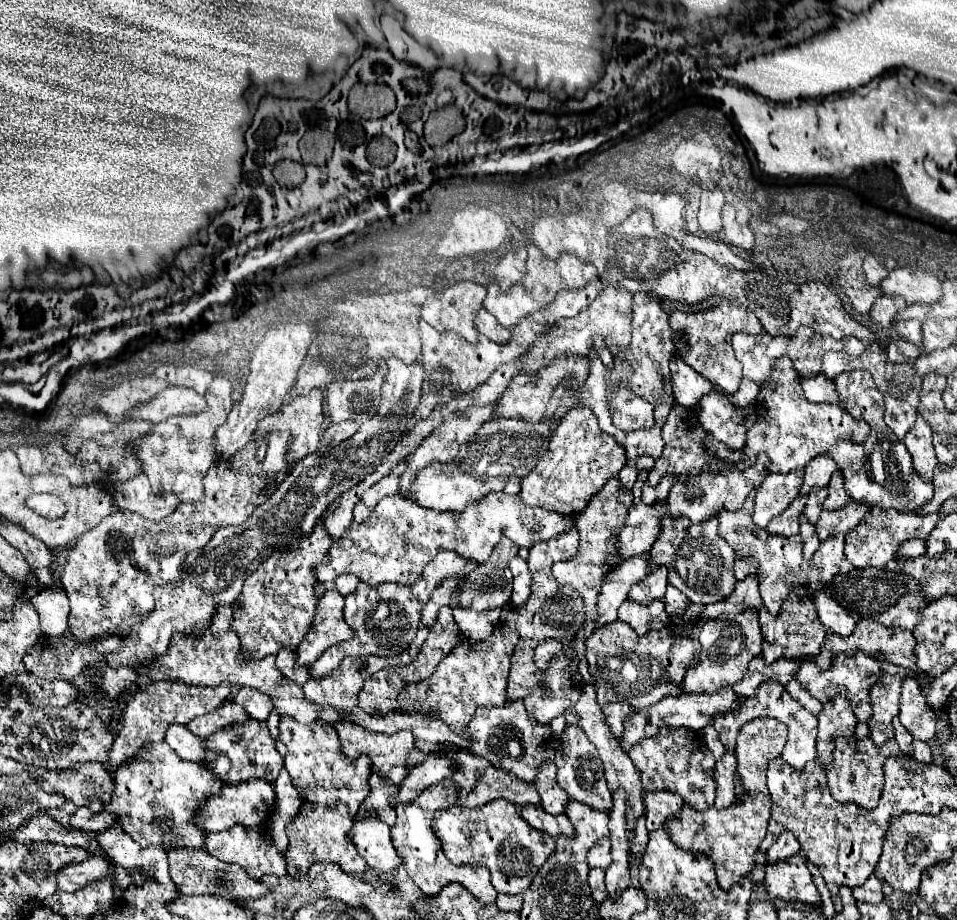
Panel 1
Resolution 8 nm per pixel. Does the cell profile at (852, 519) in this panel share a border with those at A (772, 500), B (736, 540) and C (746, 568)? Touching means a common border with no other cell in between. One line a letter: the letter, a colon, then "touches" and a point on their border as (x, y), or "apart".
A: apart
B: touches (833, 534)
C: apart

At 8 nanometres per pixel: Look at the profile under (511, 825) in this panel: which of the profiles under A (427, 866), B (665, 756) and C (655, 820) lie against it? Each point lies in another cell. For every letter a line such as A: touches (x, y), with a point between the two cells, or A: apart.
A: touches (462, 864)
B: apart
C: apart

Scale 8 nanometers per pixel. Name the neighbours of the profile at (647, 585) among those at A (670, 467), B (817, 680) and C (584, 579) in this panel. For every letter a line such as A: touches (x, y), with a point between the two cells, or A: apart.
A: apart
B: apart
C: apart

